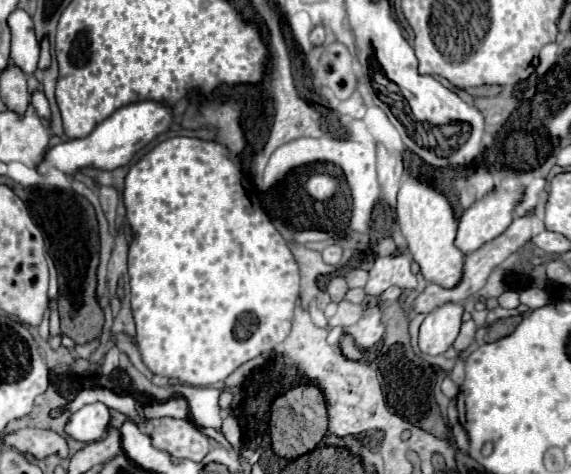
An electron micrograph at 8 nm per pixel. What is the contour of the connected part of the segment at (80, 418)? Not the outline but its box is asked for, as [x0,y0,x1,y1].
[64,403,110,443]

